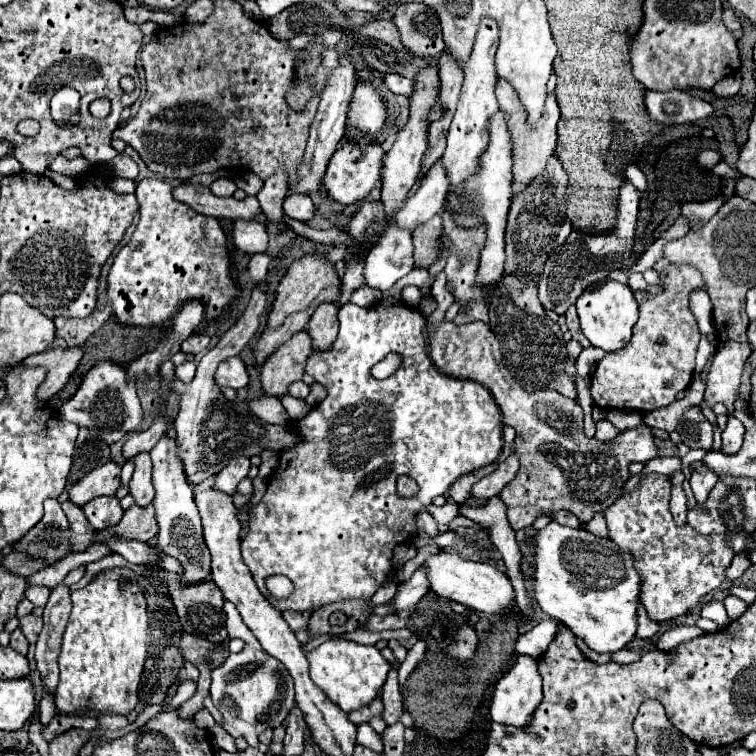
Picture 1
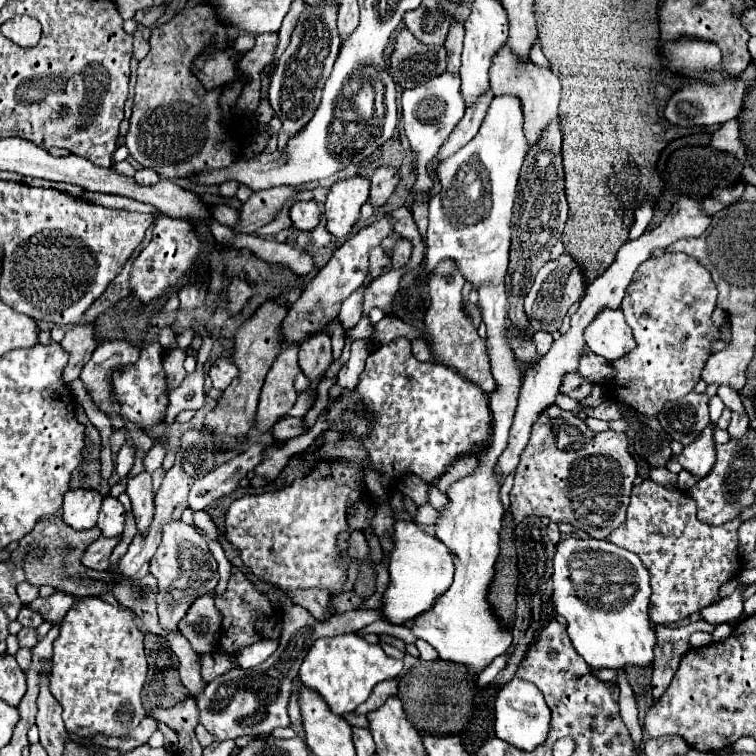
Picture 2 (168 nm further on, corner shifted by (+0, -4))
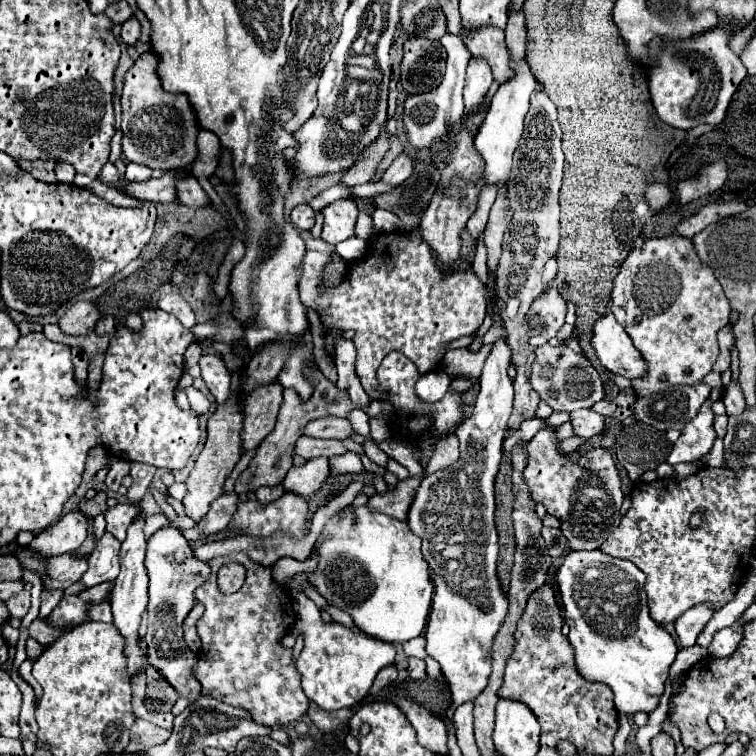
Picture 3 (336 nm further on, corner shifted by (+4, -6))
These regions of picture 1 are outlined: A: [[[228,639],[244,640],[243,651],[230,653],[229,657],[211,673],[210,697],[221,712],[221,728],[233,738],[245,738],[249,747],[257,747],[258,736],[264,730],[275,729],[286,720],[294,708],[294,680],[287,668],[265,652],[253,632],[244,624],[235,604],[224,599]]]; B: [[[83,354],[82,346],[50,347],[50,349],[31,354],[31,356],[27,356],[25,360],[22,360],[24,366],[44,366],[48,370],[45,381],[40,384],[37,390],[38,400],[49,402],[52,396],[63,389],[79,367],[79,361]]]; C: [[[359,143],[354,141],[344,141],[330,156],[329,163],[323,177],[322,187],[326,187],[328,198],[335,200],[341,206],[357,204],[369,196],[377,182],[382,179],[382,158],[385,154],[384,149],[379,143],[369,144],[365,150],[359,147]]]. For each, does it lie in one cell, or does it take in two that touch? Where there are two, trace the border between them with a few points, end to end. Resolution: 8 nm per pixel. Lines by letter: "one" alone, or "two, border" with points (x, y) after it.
A: one
B: one
C: one

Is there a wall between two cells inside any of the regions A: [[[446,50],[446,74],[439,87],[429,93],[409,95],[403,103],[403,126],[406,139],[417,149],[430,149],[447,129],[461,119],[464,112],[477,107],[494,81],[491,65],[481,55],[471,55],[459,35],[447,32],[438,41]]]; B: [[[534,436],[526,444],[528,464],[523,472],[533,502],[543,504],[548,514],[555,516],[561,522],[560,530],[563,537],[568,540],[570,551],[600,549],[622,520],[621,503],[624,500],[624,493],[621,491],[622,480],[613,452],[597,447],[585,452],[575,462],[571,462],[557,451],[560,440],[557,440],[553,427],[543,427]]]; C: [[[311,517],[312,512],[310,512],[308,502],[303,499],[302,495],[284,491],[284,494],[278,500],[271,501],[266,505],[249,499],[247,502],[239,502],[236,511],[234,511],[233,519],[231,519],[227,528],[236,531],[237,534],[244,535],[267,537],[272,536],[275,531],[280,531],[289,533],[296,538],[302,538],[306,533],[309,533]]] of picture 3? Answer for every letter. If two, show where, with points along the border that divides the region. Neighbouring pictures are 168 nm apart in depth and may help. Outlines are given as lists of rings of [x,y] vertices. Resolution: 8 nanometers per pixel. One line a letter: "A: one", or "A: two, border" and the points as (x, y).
A: two, border (472, 55), (465, 68), (463, 81), (462, 98), (465, 109)
B: one
C: one

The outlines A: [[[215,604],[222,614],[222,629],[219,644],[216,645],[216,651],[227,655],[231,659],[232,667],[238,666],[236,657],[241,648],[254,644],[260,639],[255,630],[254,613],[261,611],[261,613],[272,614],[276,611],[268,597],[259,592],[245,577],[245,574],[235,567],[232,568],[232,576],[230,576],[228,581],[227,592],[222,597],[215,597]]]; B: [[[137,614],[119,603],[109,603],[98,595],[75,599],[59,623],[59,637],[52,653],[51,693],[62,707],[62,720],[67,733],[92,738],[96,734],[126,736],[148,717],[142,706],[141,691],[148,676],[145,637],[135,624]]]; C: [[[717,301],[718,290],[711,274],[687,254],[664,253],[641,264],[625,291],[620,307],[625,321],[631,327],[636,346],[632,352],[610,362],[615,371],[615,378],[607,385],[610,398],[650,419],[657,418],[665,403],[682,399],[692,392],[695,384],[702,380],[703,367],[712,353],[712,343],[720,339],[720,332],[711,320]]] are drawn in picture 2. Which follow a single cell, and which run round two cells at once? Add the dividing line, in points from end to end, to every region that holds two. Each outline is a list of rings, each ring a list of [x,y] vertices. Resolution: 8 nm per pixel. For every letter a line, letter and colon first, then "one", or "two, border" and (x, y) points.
A: one
B: one
C: one

